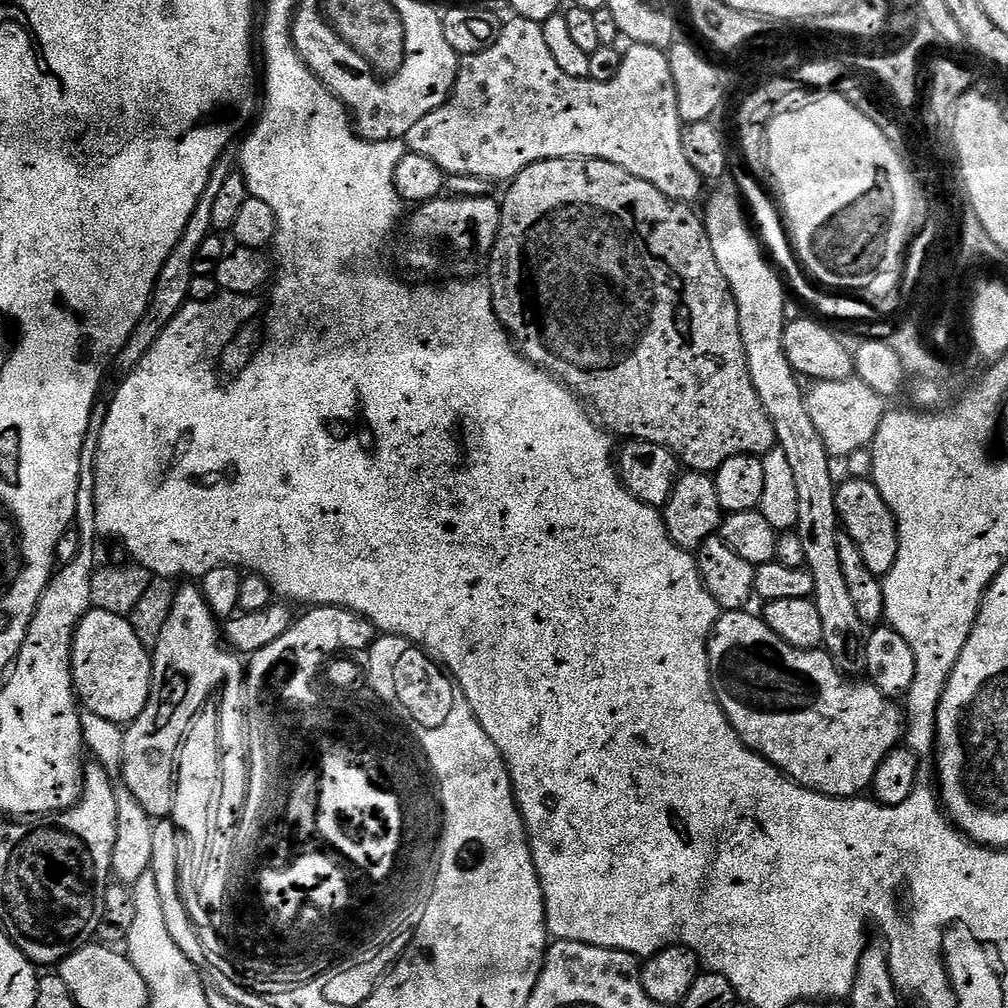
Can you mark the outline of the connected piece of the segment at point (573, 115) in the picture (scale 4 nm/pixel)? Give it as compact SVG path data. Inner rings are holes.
M516 16L512 18L509 24L507 21L501 27L498 42L494 42L494 46L490 46L490 50L482 50L482 54L474 54L461 59L460 71L456 74L456 84L452 88L451 96L441 108L426 114L426 118L422 118L422 122L410 126L406 137L407 151L422 154L422 158L430 158L430 162L434 162L434 166L438 166L449 177L473 176L476 180L489 182L495 182L495 180L511 182L518 173L526 170L526 166L543 160L570 160L573 158L578 160L605 160L606 162L614 162L614 166L622 166L622 170L634 174L634 178L642 178L642 182L650 182L650 186L662 190L662 194L666 194L672 200L680 200L683 204L695 205L696 199L700 196L700 191L706 187L706 184L698 174L698 170L694 170L694 166L690 166L690 161L686 159L686 150L682 150L684 124L679 116L678 94L675 93L674 74L671 73L668 52L665 49L646 46L645 44L629 43L627 47L623 49L622 70L618 70L618 78L614 78L614 82L594 82L590 79L570 78L570 74L565 74L558 67L558 62L554 62L550 49L546 47L546 34L541 21L527 20L521 16Z

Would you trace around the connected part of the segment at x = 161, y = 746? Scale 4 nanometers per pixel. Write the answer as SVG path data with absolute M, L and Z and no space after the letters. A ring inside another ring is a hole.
M195 583L177 587L170 616L151 649L152 685L146 710L123 729L121 774L126 786L151 818L172 815L176 793L176 761L188 728L227 676L241 675L242 660L222 641L222 628Z

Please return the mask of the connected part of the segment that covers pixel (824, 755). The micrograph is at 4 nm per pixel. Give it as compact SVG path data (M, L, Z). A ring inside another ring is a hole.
M751 611L724 612L716 625L712 627L712 635L708 637L708 669L712 675L712 693L716 701L720 703L720 709L726 714L728 721L732 723L740 741L747 748L757 752L759 756L765 756L775 768L780 769L789 780L797 783L802 788L810 788L813 792L821 792L824 796L838 796L841 798L856 798L867 793L872 787L872 779L886 754L890 754L901 743L906 732L906 716L895 699L884 696L874 685L861 682L853 682L849 677L840 672L834 662L823 650L811 648L795 648L786 643L759 615L751 616Z

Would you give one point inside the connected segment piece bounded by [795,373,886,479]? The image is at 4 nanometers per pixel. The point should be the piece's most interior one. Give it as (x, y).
(847, 414)

